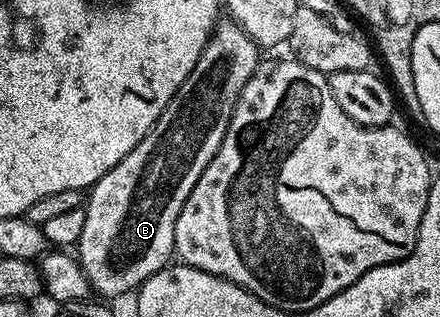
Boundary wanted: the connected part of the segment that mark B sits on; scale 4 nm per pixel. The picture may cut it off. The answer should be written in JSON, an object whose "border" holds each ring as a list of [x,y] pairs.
{"border":[[[234,21],[226,22],[220,22],[212,31],[211,39],[205,45],[197,65],[193,65],[181,89],[177,89],[169,105],[165,105],[153,129],[149,129],[146,137],[118,165],[109,169],[105,177],[97,180],[86,196],[85,229],[81,229],[77,244],[77,260],[88,279],[90,290],[96,296],[123,295],[131,290],[134,292],[143,286],[145,280],[153,277],[153,273],[172,262],[175,255],[175,226],[181,205],[185,205],[193,185],[197,185],[197,177],[201,177],[205,165],[209,165],[217,153],[241,89],[245,89],[249,77],[253,77],[261,65],[261,48]]]}

